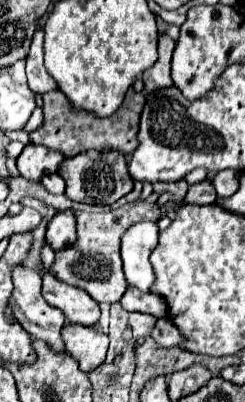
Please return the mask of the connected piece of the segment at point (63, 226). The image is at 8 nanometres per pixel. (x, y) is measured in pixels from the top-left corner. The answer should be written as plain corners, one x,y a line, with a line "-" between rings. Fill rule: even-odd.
59,211
47,225
47,243
55,249
61,251
75,243
77,239
77,221
71,211

